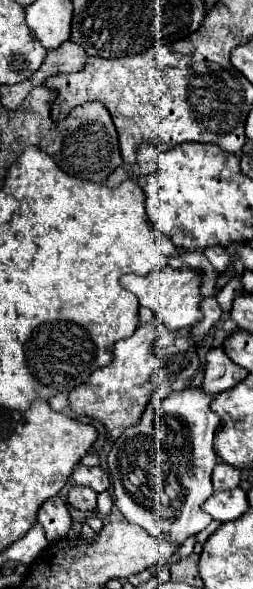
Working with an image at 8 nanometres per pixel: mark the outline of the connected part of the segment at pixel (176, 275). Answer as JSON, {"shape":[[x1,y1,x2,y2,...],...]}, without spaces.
{"shape":[[164,265,156,271,152,271,146,277,140,275,124,275,120,277,120,283,126,291,134,293,140,301,140,305,152,309,152,313,164,323,168,329,184,329,200,321,202,311,200,311,200,273,184,267,184,269,172,269,170,265]]}

